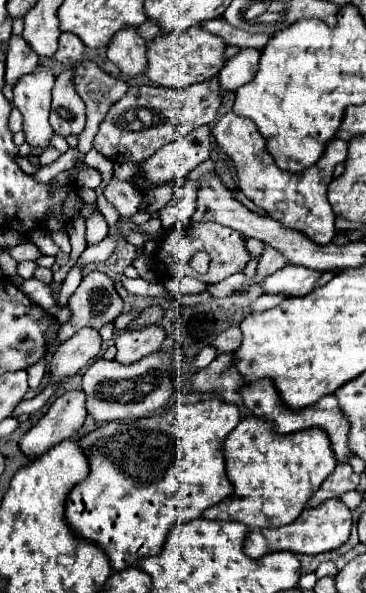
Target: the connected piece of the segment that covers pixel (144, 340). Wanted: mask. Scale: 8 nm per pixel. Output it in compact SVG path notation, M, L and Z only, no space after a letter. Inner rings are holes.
M157 324L143 330L123 330L115 338L117 346L115 360L119 360L121 364L137 362L139 358L159 350L165 340L167 340L167 330Z

